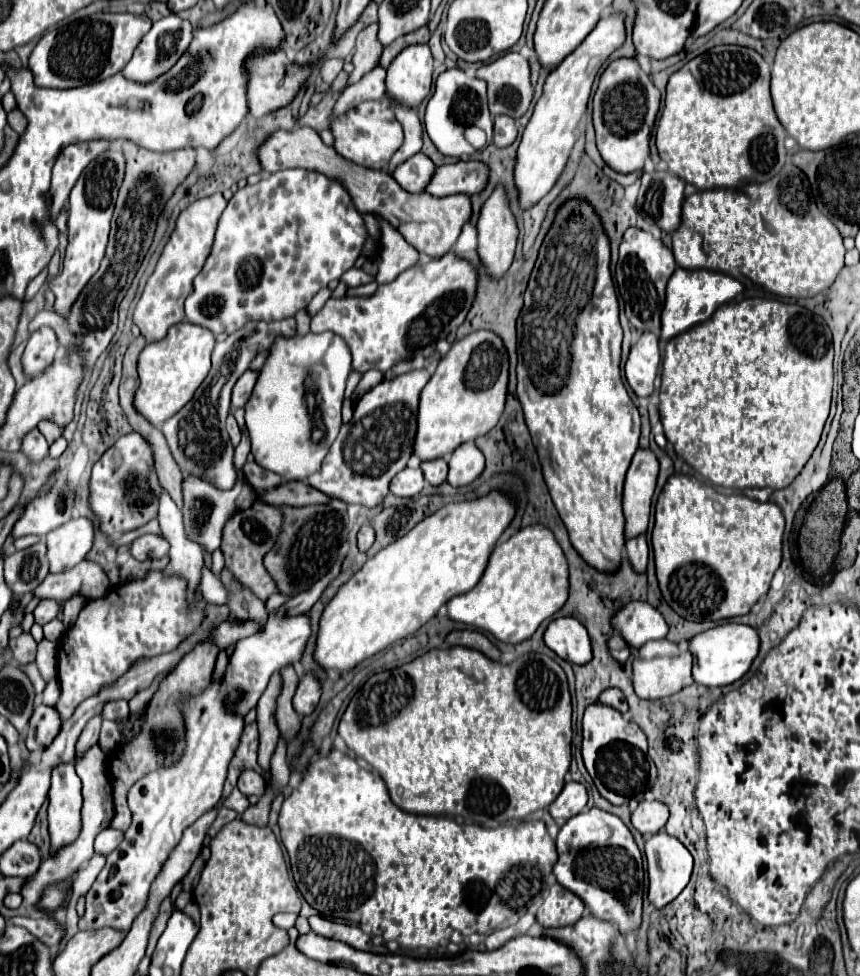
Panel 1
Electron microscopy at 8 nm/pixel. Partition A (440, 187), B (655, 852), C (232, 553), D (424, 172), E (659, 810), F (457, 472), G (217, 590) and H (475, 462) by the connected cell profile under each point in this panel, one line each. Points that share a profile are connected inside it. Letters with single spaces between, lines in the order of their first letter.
A
B
C
D
E
F H
G

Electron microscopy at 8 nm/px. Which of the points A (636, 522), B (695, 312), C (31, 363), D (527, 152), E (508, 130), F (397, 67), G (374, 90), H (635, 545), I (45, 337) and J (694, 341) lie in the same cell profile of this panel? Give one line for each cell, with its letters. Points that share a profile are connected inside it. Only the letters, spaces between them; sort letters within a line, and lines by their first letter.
A
B
C I
D
E
F
G
H
J

